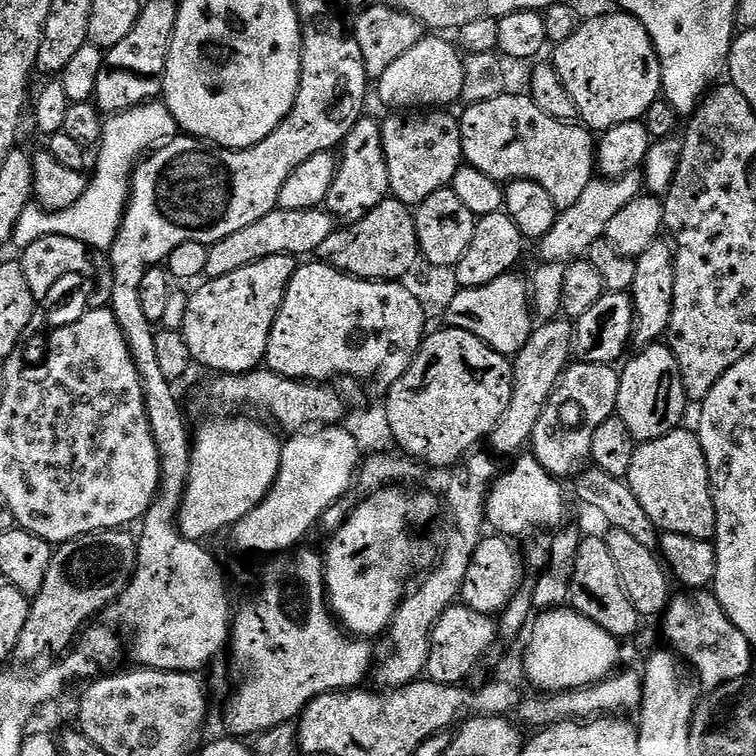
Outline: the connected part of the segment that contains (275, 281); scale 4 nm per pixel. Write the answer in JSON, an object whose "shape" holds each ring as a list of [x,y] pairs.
{"shape":[[[271,256],[262,258],[250,266],[242,266],[242,270],[234,270],[234,274],[226,274],[226,278],[205,279],[199,285],[201,288],[188,296],[186,318],[182,329],[193,361],[216,372],[214,374],[229,376],[259,369],[264,364],[264,355],[270,342],[270,330],[278,318],[278,310],[282,306],[284,295],[297,267],[298,260],[295,256]]]}

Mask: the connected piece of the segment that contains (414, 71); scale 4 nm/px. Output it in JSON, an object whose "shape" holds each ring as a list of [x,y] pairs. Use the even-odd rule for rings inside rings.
{"shape":[[[429,35],[416,43],[410,50],[402,54],[398,61],[394,62],[389,69],[384,70],[377,79],[376,93],[384,105],[392,110],[416,110],[419,108],[442,108],[450,106],[454,100],[459,101],[463,92],[465,66],[463,55],[459,49],[446,42],[445,37]]]}

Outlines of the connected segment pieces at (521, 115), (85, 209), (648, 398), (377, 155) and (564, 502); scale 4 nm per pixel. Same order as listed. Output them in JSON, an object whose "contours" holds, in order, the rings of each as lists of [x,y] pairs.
{"contours":[[[[503,94],[490,98],[489,101],[469,104],[464,108],[464,113],[459,113],[464,160],[482,170],[484,174],[490,174],[490,178],[501,182],[513,180],[538,182],[538,186],[542,186],[550,194],[550,198],[554,198],[557,209],[563,210],[574,206],[574,202],[578,202],[579,196],[582,195],[582,190],[586,190],[586,186],[594,179],[594,173],[598,168],[596,162],[598,144],[593,133],[583,123],[550,118],[550,114],[538,110],[531,95],[510,95]]],[[[149,102],[127,108],[125,112],[109,115],[104,121],[104,137],[98,145],[100,157],[95,157],[96,173],[91,173],[88,189],[70,206],[61,212],[45,212],[33,202],[22,210],[18,232],[19,247],[26,249],[36,241],[37,236],[66,236],[82,242],[89,250],[111,249],[112,243],[124,221],[128,207],[132,174],[138,161],[151,153],[157,146],[173,139],[178,129],[170,110],[162,102]]],[[[667,343],[650,344],[639,351],[632,361],[629,359],[623,365],[625,368],[620,372],[616,410],[633,438],[643,442],[677,431],[683,425],[680,423],[684,420],[684,411],[690,407],[690,401],[682,382],[682,370]]],[[[379,119],[359,120],[354,130],[350,130],[350,134],[344,139],[338,156],[336,177],[323,202],[323,207],[329,214],[344,224],[353,224],[366,218],[366,214],[370,214],[374,206],[389,199],[390,170],[386,170],[386,154],[382,146],[380,126]]],[[[535,454],[517,455],[509,464],[512,465],[505,472],[503,469],[488,489],[487,523],[491,527],[493,524],[499,535],[509,538],[524,536],[540,527],[559,529],[568,516],[568,500],[560,485],[563,483],[548,473]]]]}

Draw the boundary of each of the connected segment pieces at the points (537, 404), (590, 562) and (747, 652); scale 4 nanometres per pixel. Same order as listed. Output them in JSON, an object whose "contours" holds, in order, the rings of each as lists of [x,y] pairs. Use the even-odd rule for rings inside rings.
{"contours":[[[[557,318],[533,327],[532,336],[514,357],[512,366],[512,397],[502,414],[500,424],[494,426],[490,437],[491,451],[497,457],[515,457],[523,453],[531,436],[537,435],[542,410],[547,406],[552,391],[568,369],[574,356],[574,328],[567,319]],[[541,327],[541,328],[540,328]],[[496,452],[497,453],[496,453]],[[500,455],[500,456],[499,456]]],[[[585,535],[578,546],[578,558],[574,566],[572,579],[571,607],[589,616],[594,622],[606,629],[608,633],[620,640],[632,635],[642,623],[638,610],[630,602],[626,590],[622,586],[622,578],[618,574],[618,565],[610,555],[607,539],[601,536]]],[[[688,590],[683,594],[685,596],[673,595],[662,614],[664,636],[669,644],[667,647],[696,667],[701,680],[699,683],[704,683],[710,688],[708,690],[717,690],[725,684],[735,684],[751,677],[754,649],[746,634],[742,634],[742,630],[738,630],[738,626],[730,622],[716,595],[708,590]]]]}

